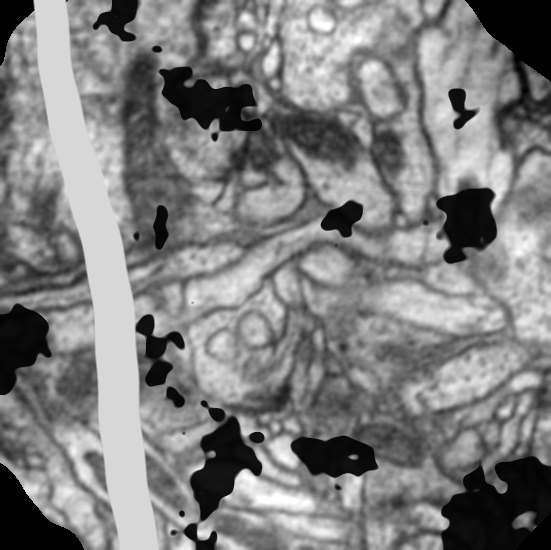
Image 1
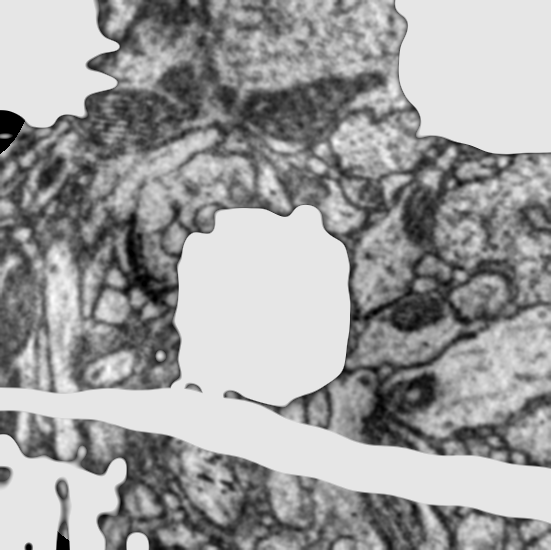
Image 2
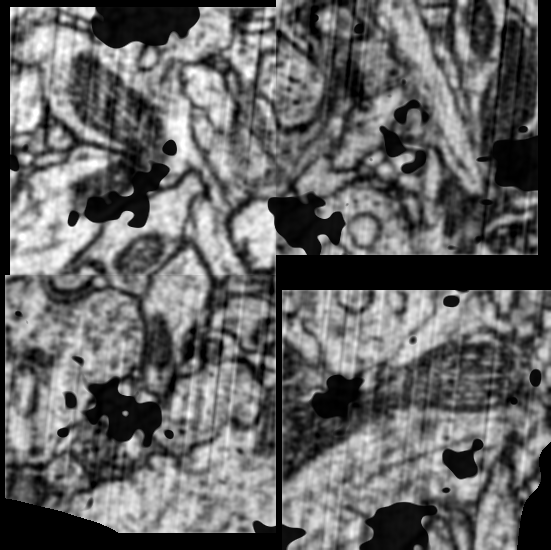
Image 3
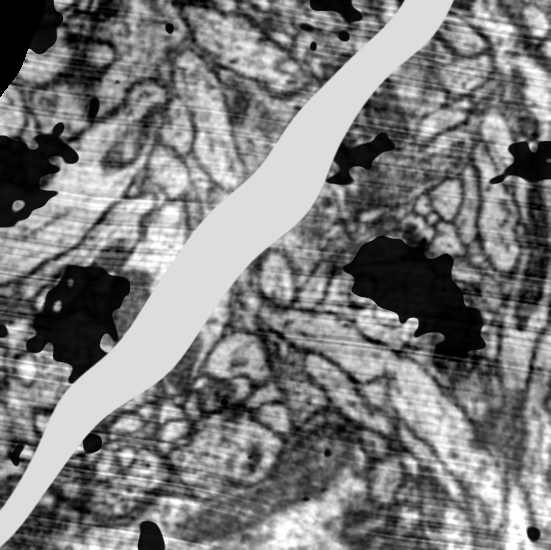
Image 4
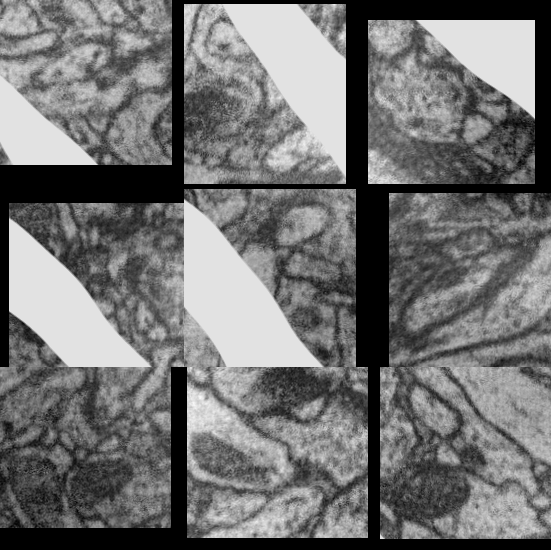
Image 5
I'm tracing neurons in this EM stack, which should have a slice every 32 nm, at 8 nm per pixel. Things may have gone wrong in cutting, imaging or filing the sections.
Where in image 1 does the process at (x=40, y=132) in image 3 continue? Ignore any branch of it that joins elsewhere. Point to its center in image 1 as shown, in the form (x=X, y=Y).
(x=526, y=136)

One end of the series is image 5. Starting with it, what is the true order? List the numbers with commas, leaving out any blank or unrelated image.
5, 4, 1, 2, 3

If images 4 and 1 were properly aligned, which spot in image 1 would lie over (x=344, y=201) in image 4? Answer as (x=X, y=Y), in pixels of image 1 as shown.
(x=335, y=361)

